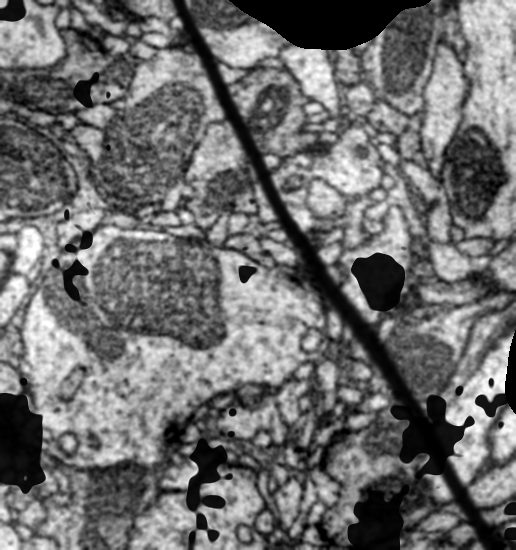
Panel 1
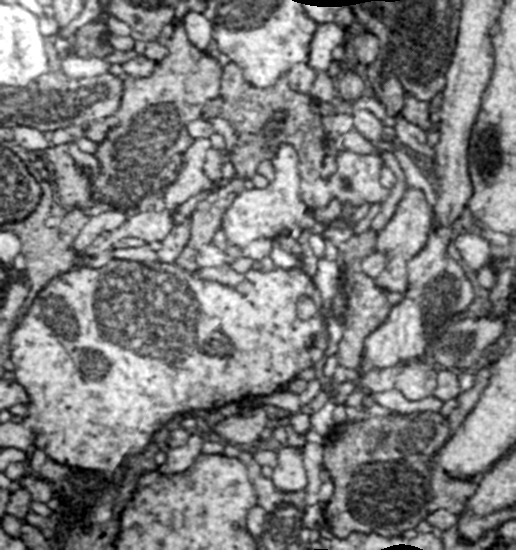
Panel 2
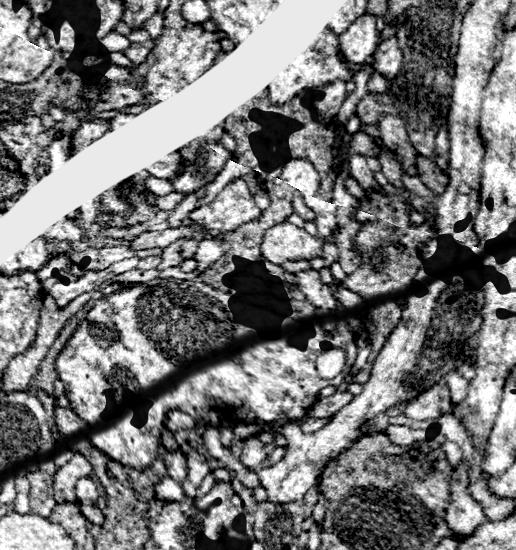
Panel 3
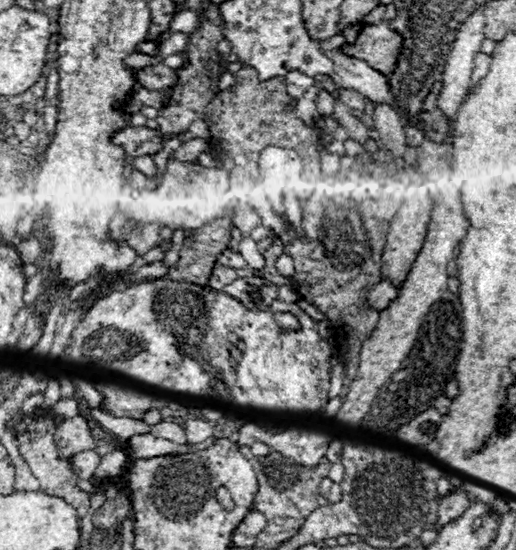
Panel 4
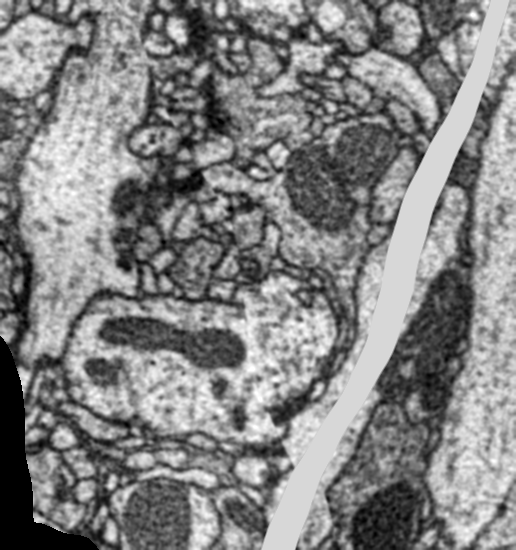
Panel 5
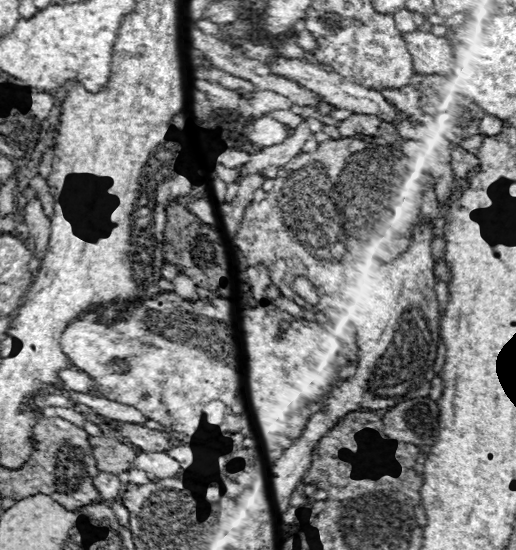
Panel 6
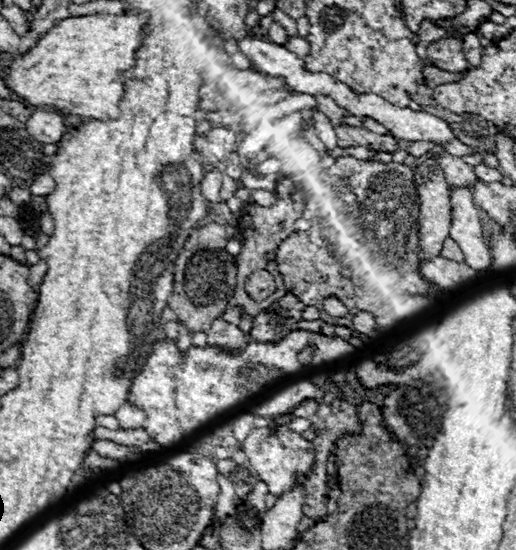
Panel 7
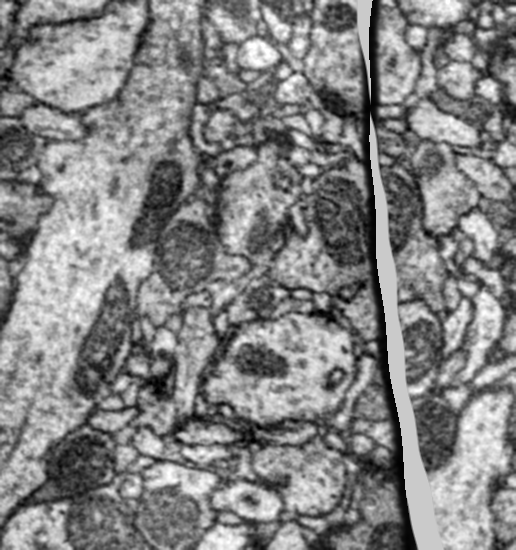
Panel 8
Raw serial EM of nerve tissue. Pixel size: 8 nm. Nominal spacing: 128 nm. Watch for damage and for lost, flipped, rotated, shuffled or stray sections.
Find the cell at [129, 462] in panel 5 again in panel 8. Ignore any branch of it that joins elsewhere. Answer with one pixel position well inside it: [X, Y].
[147, 443]

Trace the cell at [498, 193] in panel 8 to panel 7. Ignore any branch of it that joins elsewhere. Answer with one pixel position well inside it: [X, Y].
[458, 171]

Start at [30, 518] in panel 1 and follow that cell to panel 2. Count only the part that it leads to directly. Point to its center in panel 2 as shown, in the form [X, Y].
[19, 506]

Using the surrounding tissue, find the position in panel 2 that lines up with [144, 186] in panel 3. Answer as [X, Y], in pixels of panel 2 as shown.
[103, 159]

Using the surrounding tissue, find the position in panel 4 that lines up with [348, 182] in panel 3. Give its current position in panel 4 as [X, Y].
[332, 164]

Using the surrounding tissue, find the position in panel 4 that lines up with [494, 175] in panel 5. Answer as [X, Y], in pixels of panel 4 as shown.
[482, 198]

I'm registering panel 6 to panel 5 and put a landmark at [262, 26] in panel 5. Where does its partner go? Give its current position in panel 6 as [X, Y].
[260, 44]

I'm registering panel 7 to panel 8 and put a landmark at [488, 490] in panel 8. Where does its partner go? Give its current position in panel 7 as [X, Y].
[492, 485]

